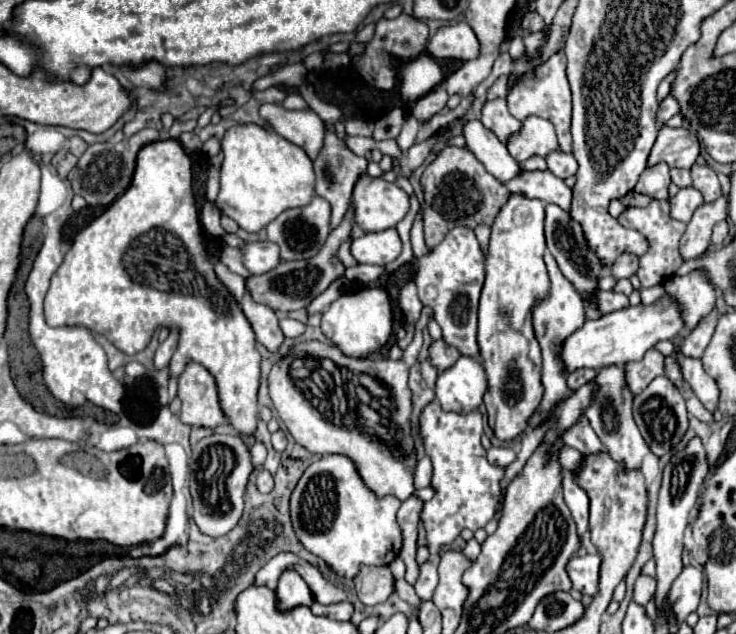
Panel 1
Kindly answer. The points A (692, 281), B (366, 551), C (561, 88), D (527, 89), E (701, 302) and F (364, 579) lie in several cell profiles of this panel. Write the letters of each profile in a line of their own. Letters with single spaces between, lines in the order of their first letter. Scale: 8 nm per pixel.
A E
B
C D
F

